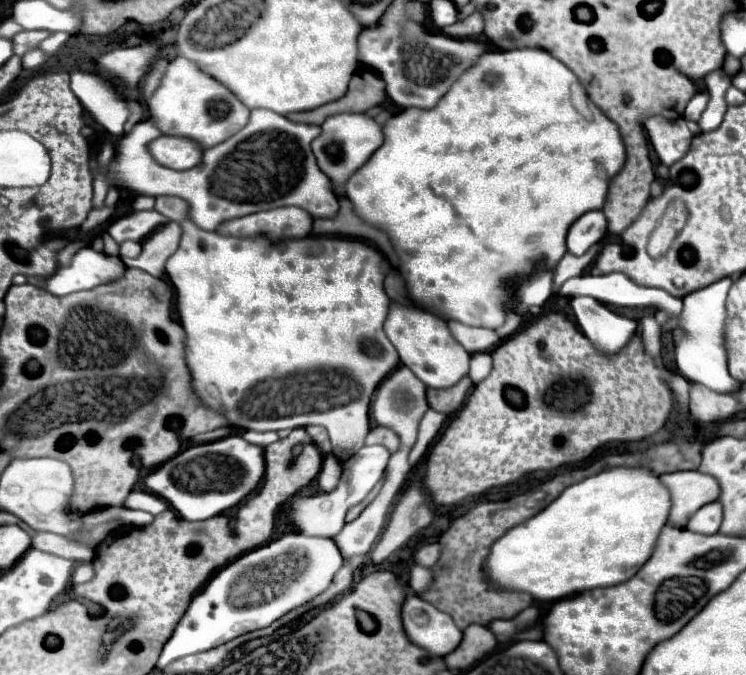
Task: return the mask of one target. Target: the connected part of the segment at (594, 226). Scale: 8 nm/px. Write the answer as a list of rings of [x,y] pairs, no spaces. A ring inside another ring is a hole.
[[[591,210],[577,218],[567,234],[567,250],[575,256],[585,254],[593,244],[597,244],[607,232],[607,222],[603,210]]]

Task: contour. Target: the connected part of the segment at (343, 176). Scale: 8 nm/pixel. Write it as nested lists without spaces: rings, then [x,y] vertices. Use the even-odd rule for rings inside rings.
[[[335,114],[329,116],[323,124],[321,124],[321,134],[313,140],[311,148],[313,154],[317,158],[317,166],[319,170],[331,178],[333,190],[337,196],[345,196],[343,194],[343,186],[347,182],[347,178],[361,168],[369,156],[383,144],[383,134],[381,134],[381,126],[365,116],[365,114]]]

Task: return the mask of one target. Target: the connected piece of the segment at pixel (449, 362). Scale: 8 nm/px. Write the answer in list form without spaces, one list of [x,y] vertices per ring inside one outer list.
[[[391,300],[385,320],[385,334],[397,348],[401,362],[429,388],[451,388],[469,372],[469,354],[451,336],[447,322],[423,308],[405,306]]]

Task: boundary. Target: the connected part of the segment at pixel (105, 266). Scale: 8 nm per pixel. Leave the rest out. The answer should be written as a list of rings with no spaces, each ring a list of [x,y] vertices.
[[[93,246],[81,248],[69,268],[59,268],[45,282],[45,290],[57,296],[65,296],[79,290],[91,290],[99,284],[113,282],[121,278],[125,272],[125,264],[119,256],[109,256],[105,252],[95,250]]]

